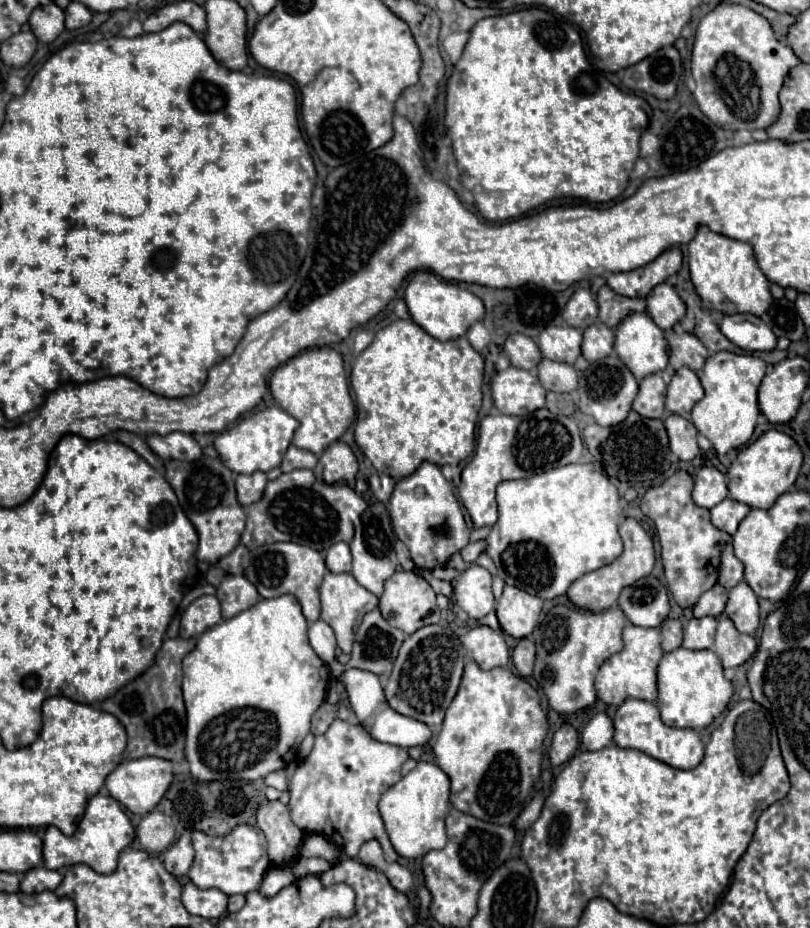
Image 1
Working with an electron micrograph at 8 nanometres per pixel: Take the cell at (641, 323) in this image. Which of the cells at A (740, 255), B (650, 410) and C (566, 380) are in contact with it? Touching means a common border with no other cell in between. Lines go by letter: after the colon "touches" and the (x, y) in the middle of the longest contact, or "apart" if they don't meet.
A: apart
B: touches (650, 375)
C: apart

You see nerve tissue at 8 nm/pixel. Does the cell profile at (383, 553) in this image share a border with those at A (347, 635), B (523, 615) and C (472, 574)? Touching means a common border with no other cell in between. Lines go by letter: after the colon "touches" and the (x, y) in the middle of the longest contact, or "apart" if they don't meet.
A: touches (362, 585)
B: apart
C: apart

